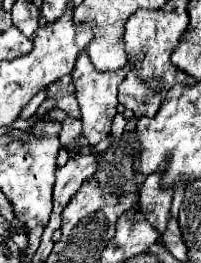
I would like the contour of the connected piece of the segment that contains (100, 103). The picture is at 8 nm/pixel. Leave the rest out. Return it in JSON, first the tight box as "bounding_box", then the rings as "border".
{"bounding_box":[73,52,131,148],"border":[[[79,52],[79,60],[75,64],[75,70],[73,70],[73,82],[75,82],[75,88],[77,88],[77,102],[79,102],[79,108],[81,108],[81,114],[83,114],[83,136],[89,144],[89,148],[97,146],[97,142],[101,142],[109,130],[111,130],[111,120],[113,116],[117,114],[117,86],[123,82],[123,78],[127,76],[131,68],[131,60],[129,64],[125,64],[123,68],[115,70],[115,72],[99,72],[87,52]]]}

